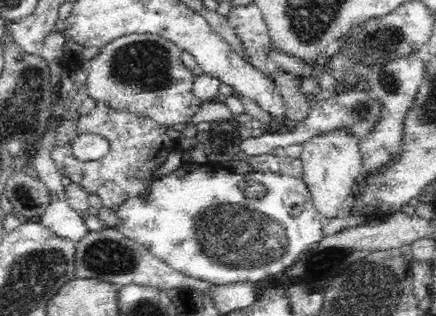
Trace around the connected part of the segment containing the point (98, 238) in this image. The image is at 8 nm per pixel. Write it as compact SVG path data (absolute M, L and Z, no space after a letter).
M116 227L88 232L85 239L75 242L75 260L75 278L119 283L118 287L139 284L165 291L176 287L191 287L201 293L210 294L211 289L216 286L211 282L194 279L172 269L169 264L151 254L144 245L127 238Z

